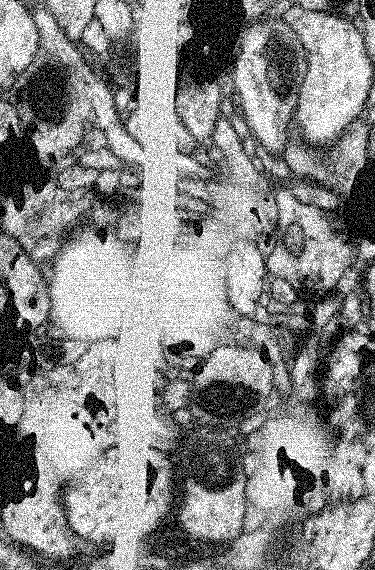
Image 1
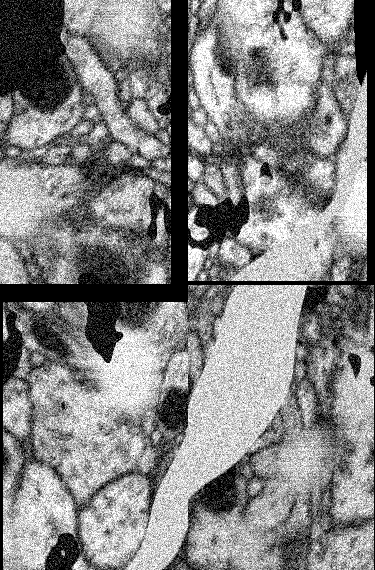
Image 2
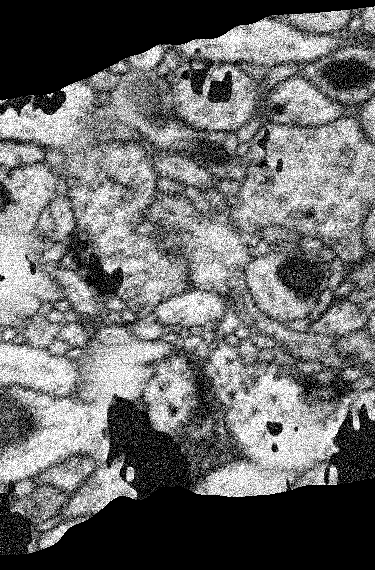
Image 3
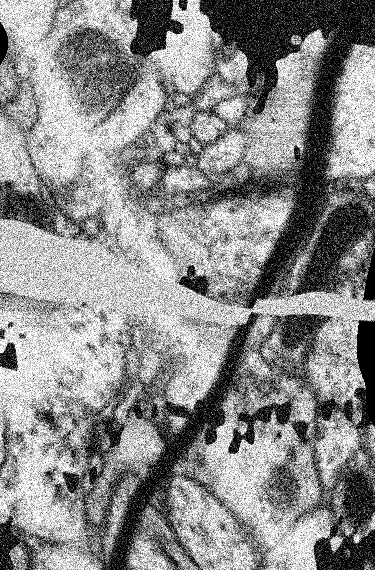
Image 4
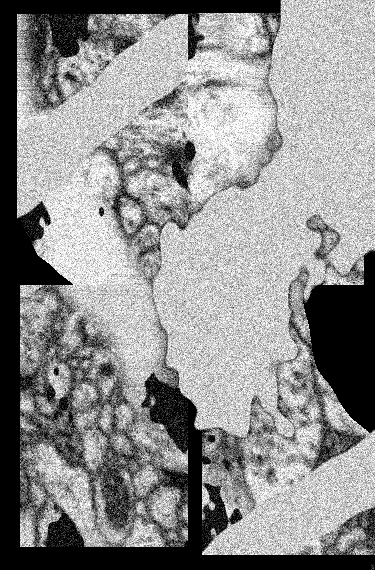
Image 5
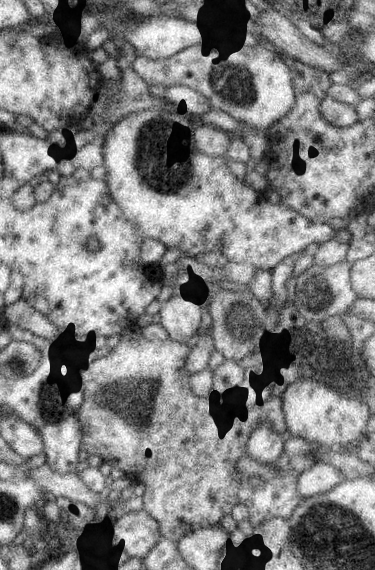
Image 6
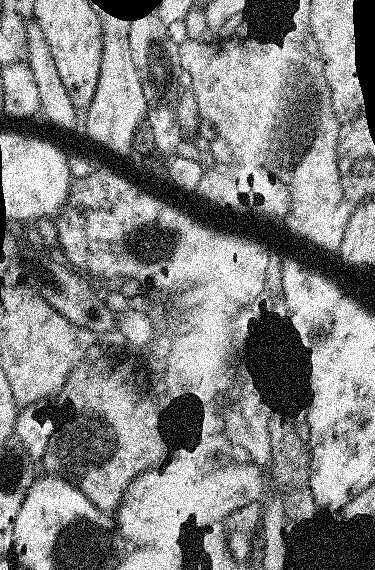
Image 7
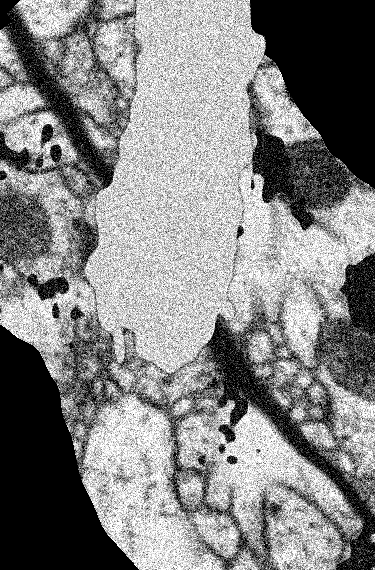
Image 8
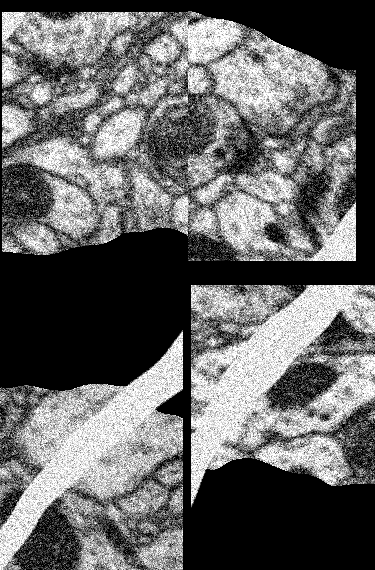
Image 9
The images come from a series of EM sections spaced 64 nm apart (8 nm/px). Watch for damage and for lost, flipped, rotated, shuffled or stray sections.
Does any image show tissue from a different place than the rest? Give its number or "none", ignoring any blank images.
6

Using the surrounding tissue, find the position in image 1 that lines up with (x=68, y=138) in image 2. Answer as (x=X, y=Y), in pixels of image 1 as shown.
(x=80, y=154)

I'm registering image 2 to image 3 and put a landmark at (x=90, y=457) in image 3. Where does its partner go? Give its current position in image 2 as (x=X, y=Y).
(x=324, y=155)

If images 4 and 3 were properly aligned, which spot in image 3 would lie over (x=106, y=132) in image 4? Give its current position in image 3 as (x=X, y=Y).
(x=65, y=386)

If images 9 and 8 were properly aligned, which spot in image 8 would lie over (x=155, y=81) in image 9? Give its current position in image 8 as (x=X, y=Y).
(x=292, y=376)

